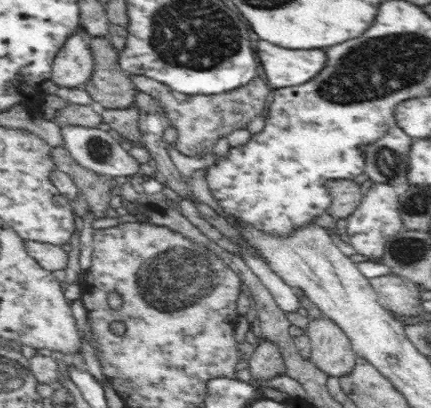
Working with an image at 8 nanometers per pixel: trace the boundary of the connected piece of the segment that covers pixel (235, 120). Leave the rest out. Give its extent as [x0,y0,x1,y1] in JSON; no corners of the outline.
[130,75,272,158]

